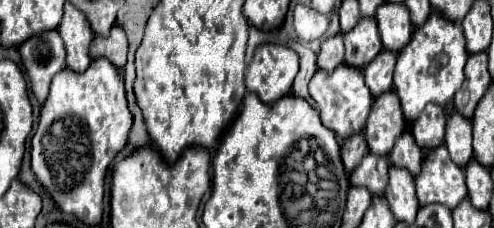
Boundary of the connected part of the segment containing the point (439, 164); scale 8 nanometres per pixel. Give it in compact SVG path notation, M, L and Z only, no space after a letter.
M437 146L423 160L421 174L415 178L415 188L419 206L443 204L453 210L467 196L463 168L451 162L445 146Z

